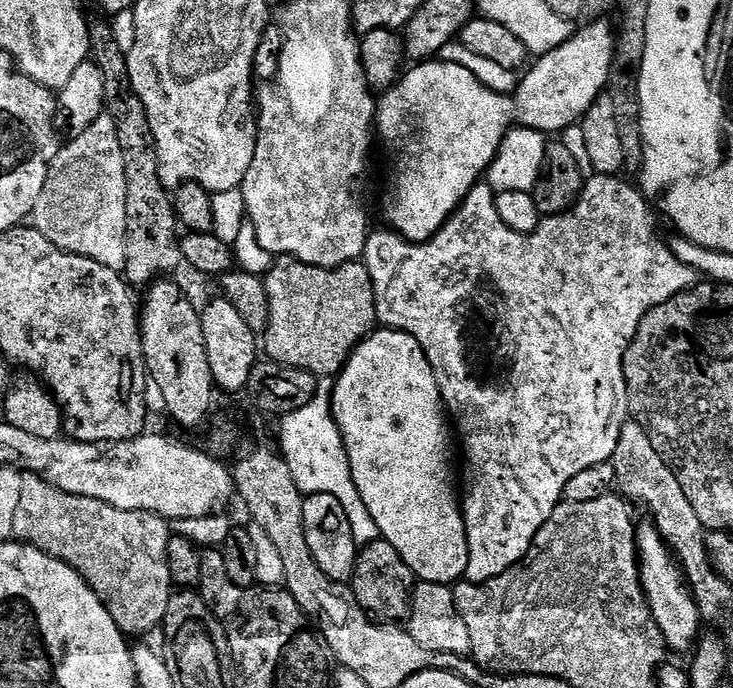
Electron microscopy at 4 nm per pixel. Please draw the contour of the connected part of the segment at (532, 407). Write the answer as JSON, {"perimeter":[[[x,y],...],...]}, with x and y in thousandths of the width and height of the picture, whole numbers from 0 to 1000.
{"perimeter":[[[808,254],[797,263],[797,276],[791,282],[790,291],[780,298],[779,304],[760,314],[745,314],[738,318],[737,326],[727,337],[703,337],[696,334],[696,328],[690,328],[690,323],[685,323],[685,317],[679,311],[679,299],[677,298],[678,281],[671,278],[670,270],[663,265],[647,269],[638,279],[638,286],[629,294],[628,301],[614,315],[606,327],[598,334],[598,340],[588,343],[585,349],[578,349],[574,355],[565,355],[561,349],[553,349],[550,343],[533,334],[523,334],[524,337],[509,336],[503,342],[499,358],[497,359],[497,371],[494,382],[499,387],[499,392],[508,406],[510,416],[510,433],[513,435],[513,462],[523,475],[542,477],[546,483],[559,485],[565,491],[570,491],[570,503],[576,503],[576,509],[581,515],[581,520],[587,526],[587,532],[595,545],[595,554],[600,563],[600,576],[606,581],[606,590],[610,603],[619,612],[621,626],[625,629],[625,640],[633,644],[633,715],[630,709],[630,737],[633,741],[633,757],[636,759],[636,782],[638,783],[638,821],[633,830],[637,847],[656,849],[668,840],[679,840],[690,828],[696,828],[709,815],[723,799],[723,794],[729,788],[729,782],[734,776],[734,770],[739,770],[739,765],[750,753],[750,747],[756,747],[756,741],[764,731],[772,712],[772,701],[778,701],[778,695],[783,695],[783,689],[789,689],[793,683],[799,683],[805,677],[816,677],[817,674],[828,674],[834,670],[838,654],[843,654],[843,631],[849,631],[849,619],[858,615],[859,600],[857,597],[857,568],[854,567],[854,549],[851,548],[851,516],[859,503],[859,497],[865,491],[865,485],[870,480],[870,474],[876,468],[876,462],[891,448],[903,439],[909,439],[914,433],[920,433],[928,424],[935,424],[951,411],[952,398],[941,387],[936,387],[930,381],[925,381],[922,371],[917,368],[915,359],[910,353],[900,350],[900,337],[895,333],[896,310],[892,307],[891,298],[883,285],[872,272],[868,273],[862,267],[851,263],[850,254],[839,256],[814,256]]]}

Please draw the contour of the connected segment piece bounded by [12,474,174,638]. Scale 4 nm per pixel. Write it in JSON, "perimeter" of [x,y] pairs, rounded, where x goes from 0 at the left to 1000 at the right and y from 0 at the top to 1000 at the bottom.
{"perimeter":[[[42,689],[33,692],[25,741],[19,746],[18,781],[26,789],[40,791],[85,817],[90,817],[134,863],[134,869],[150,887],[150,898],[171,926],[194,927],[205,916],[220,911],[226,898],[226,881],[232,875],[237,850],[229,821],[231,757],[203,744],[161,741],[161,735],[145,735],[134,724],[112,724],[106,718],[90,718],[72,703]]]}

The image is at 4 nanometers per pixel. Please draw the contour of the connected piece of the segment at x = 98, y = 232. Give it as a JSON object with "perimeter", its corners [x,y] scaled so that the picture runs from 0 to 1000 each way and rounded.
{"perimeter":[[[145,166],[102,193],[65,243],[63,270],[42,318],[45,330],[86,366],[168,391],[172,381],[172,251],[156,177]]]}

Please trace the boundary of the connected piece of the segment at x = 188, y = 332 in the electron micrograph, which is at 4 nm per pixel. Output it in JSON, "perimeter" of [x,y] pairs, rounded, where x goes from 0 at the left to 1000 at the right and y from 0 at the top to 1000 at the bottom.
{"perimeter":[[[235,404],[214,406],[196,426],[196,442],[194,436],[188,458],[196,529],[203,548],[216,558],[226,578],[225,600],[229,605],[235,603],[251,622],[277,624],[289,599],[292,560],[286,526],[281,520],[273,453]]]}

